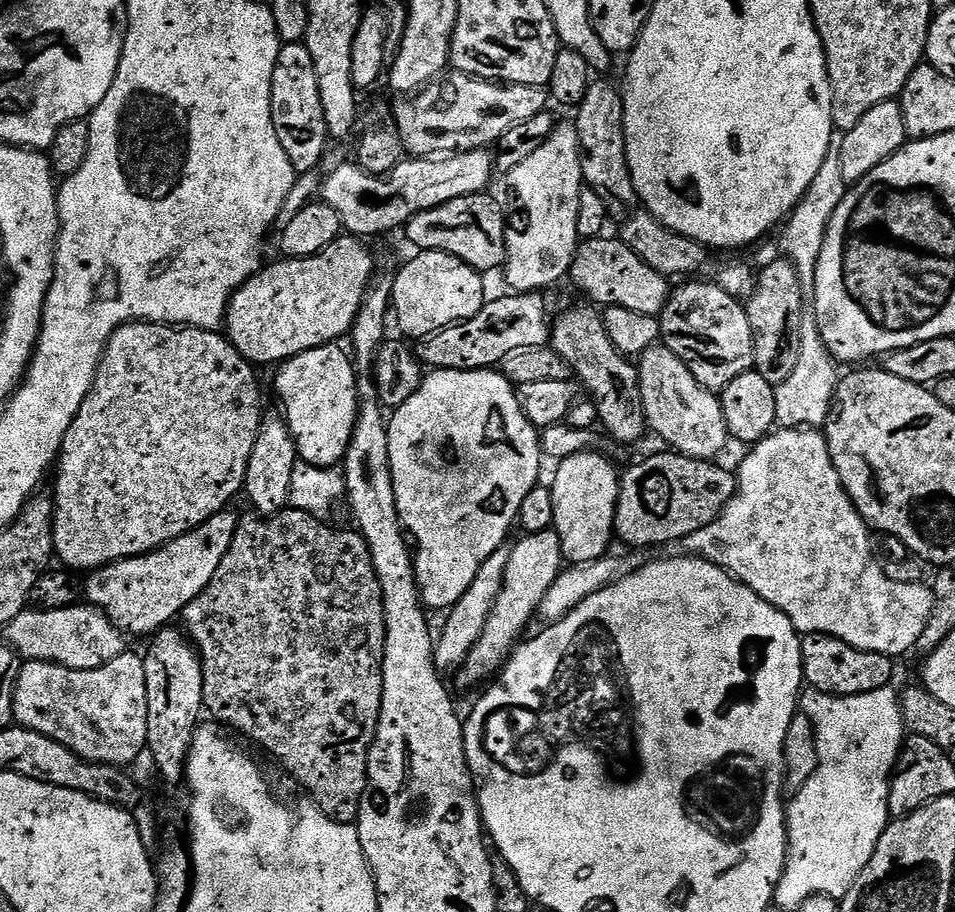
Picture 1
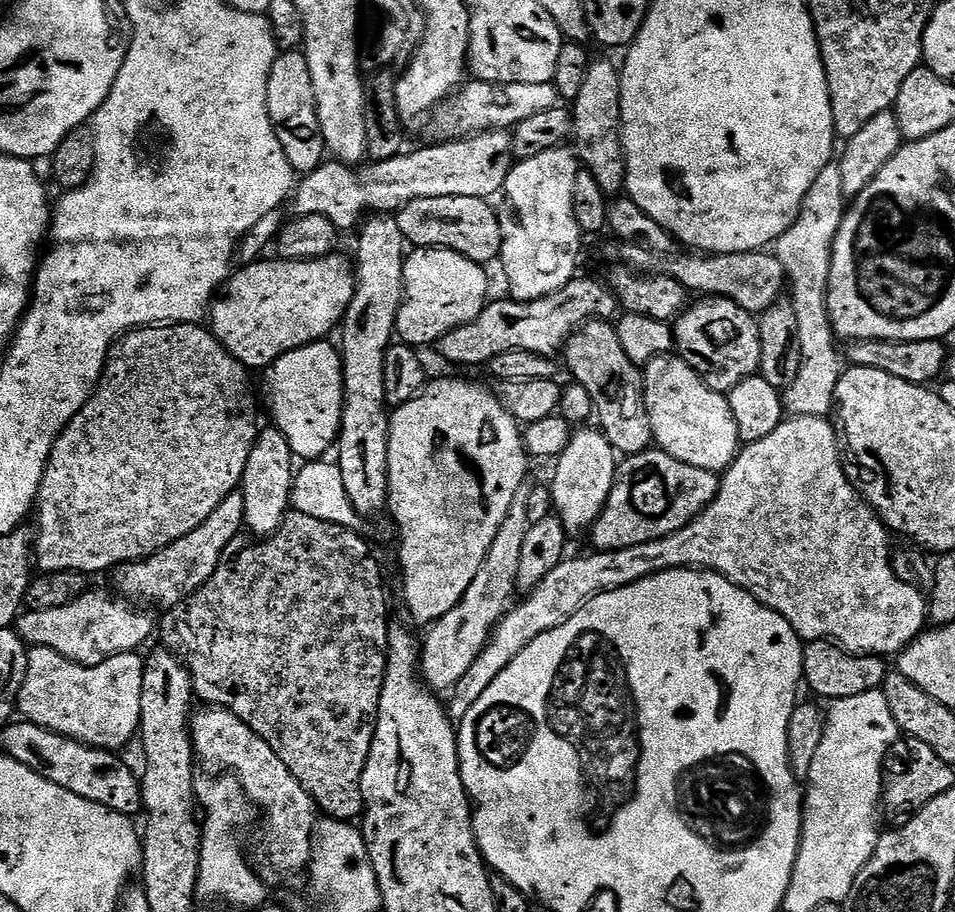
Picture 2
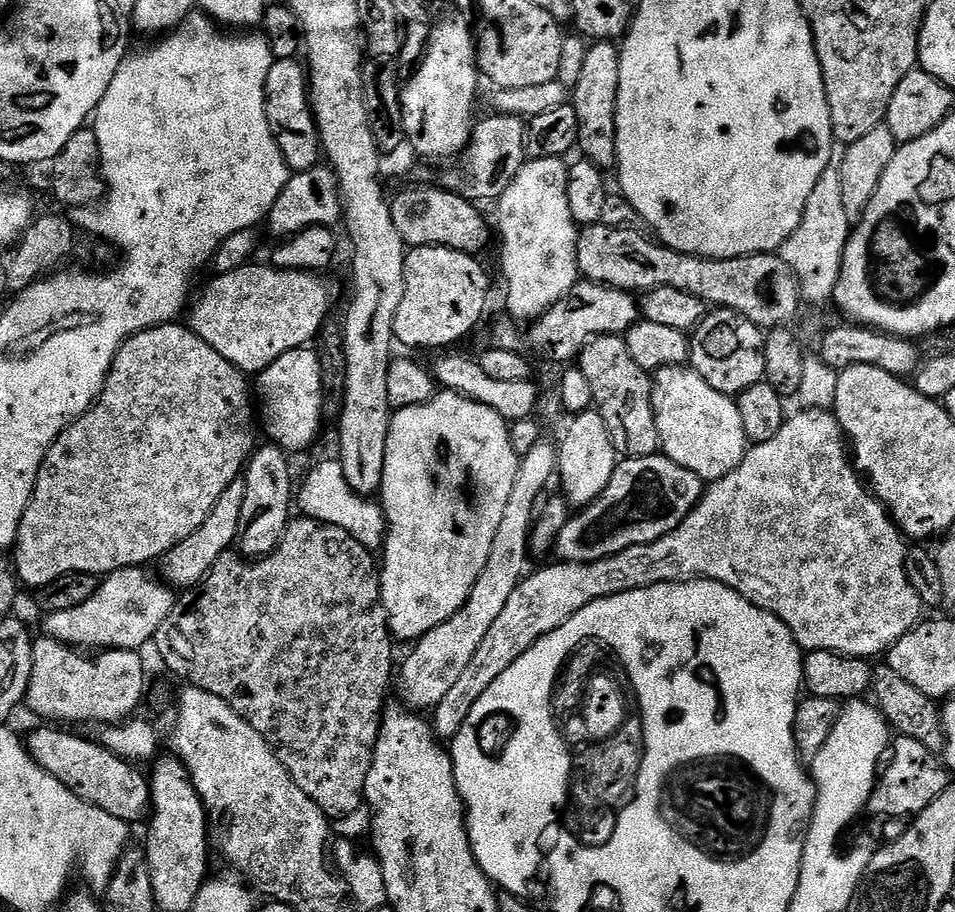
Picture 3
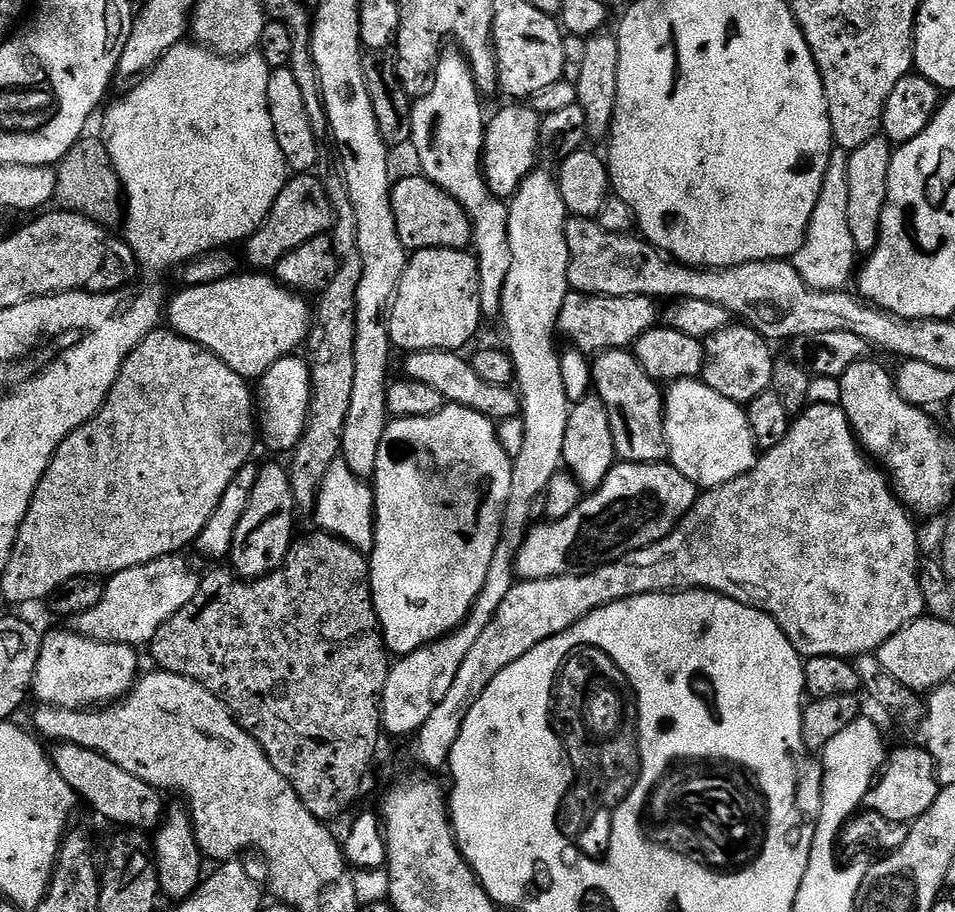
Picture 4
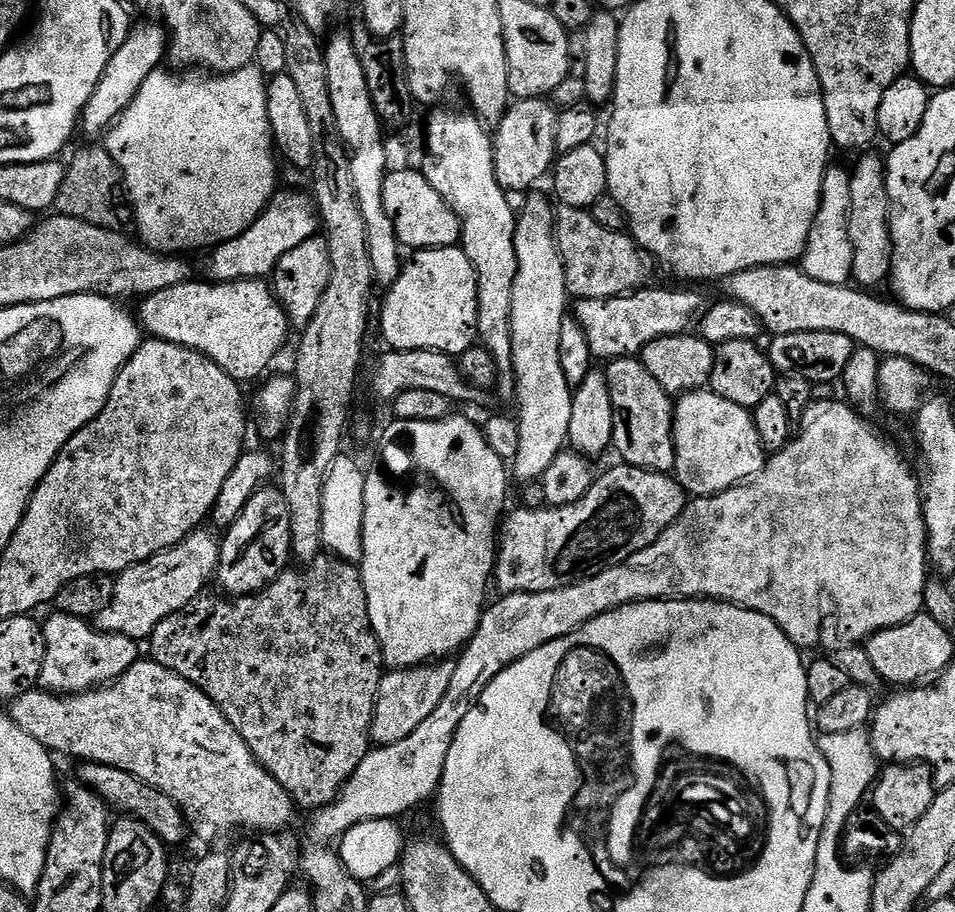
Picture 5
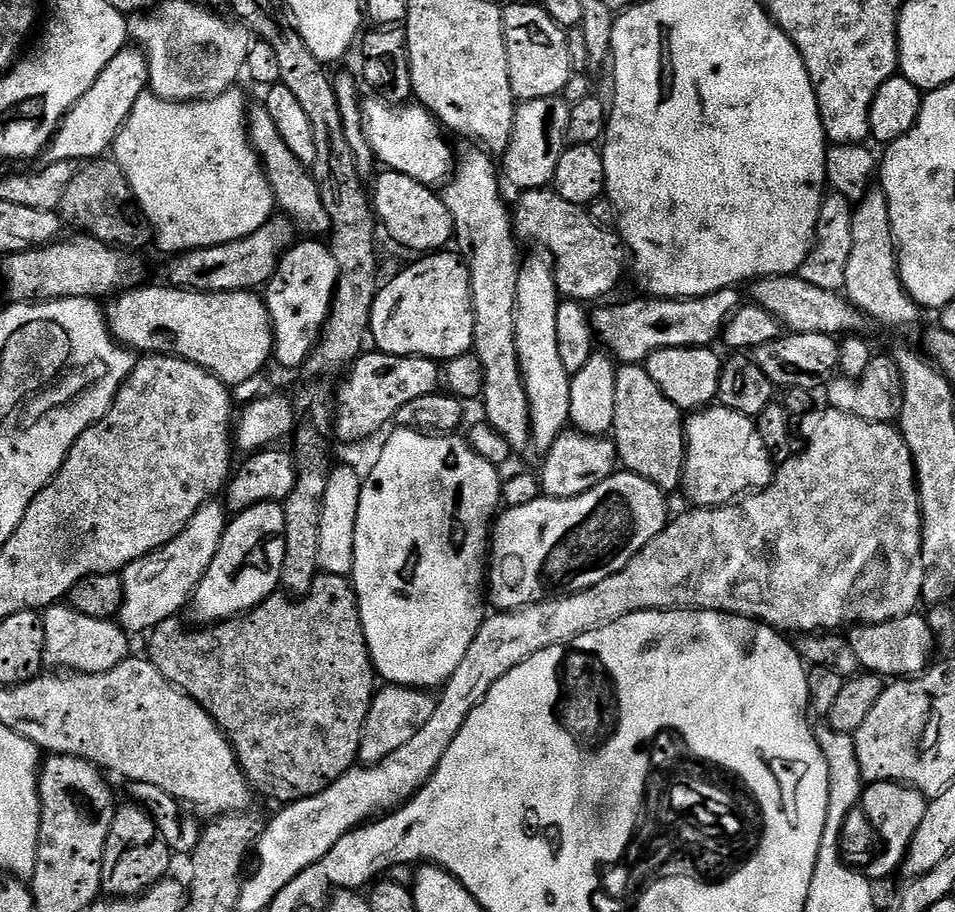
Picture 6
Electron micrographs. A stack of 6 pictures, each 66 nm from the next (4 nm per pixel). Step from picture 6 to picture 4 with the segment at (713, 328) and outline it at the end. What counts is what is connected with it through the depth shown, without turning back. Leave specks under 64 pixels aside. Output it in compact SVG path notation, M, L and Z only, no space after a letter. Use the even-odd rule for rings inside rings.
M575 290L569 291L562 302L558 332L568 340L573 340L575 347L585 354L599 354L609 348L631 349L646 330L657 327L656 320L657 301L650 296L595 296Z

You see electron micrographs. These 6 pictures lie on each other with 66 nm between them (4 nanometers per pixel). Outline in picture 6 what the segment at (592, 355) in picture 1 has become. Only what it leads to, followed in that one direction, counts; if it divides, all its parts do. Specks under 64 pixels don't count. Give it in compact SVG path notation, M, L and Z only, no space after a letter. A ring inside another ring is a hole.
M620 364L614 382L614 422L611 435L614 437L619 463L625 469L658 486L665 494L679 489L684 474L685 413L681 412L662 390L658 390L654 378L643 364Z

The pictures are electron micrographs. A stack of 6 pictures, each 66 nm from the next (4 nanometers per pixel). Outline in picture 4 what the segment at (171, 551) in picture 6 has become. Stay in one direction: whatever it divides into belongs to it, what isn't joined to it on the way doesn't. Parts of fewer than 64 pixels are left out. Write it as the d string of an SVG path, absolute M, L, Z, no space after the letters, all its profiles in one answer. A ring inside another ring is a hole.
M183 555L163 556L154 562L134 566L107 577L102 600L98 606L86 610L81 616L71 617L70 624L75 631L88 640L107 644L151 645L160 627L167 622L198 590L201 577L192 573Z

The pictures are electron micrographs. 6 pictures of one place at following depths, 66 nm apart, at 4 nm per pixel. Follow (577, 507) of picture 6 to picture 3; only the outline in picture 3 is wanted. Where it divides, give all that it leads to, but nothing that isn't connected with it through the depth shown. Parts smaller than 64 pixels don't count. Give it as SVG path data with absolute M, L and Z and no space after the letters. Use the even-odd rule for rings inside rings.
M657 454L646 458L624 458L617 463L614 474L599 500L587 508L569 515L562 534L556 539L555 555L569 564L589 564L622 550L630 550L635 544L649 544L666 534L670 534L686 517L695 510L704 497L705 481L698 478L686 466L678 466L669 456Z

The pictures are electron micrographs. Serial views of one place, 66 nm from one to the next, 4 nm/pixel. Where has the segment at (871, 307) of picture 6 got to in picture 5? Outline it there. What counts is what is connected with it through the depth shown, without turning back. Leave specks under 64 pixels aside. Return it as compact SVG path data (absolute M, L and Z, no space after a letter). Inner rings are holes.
M864 156L850 168L850 242L854 250L852 280L861 289L876 290L890 276L892 235L888 229L888 169L881 156Z

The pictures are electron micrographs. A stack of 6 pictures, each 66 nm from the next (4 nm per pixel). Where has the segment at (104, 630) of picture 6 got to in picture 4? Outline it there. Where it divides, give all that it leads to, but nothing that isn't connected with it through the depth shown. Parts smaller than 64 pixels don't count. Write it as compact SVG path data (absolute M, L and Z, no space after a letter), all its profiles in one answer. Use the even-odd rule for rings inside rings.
M65 628L43 633L31 695L37 696L41 705L50 708L81 710L91 710L123 700L131 692L141 671L140 660L136 657L137 649L130 644L88 640L79 632Z

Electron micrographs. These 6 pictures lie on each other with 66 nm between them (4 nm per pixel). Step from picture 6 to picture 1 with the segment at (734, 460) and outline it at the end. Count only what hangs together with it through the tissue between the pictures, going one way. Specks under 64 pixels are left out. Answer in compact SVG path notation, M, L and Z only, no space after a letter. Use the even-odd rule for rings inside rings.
M653 346L645 350L638 360L640 373L640 389L642 390L642 406L647 427L652 428L665 440L667 447L681 456L693 456L696 460L712 460L727 444L730 444L726 418L722 414L720 397L717 393L704 388L690 374L690 370L679 358L666 347Z

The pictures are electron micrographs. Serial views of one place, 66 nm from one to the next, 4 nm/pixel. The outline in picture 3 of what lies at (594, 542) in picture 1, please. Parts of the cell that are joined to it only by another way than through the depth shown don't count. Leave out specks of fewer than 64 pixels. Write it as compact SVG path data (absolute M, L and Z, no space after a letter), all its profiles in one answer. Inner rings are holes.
M578 412L569 420L572 421L564 432L564 441L559 441L558 444L558 484L560 480L564 487L562 495L569 505L583 510L595 500L599 500L606 490L616 469L618 457L610 442L606 422L602 422L599 412Z

